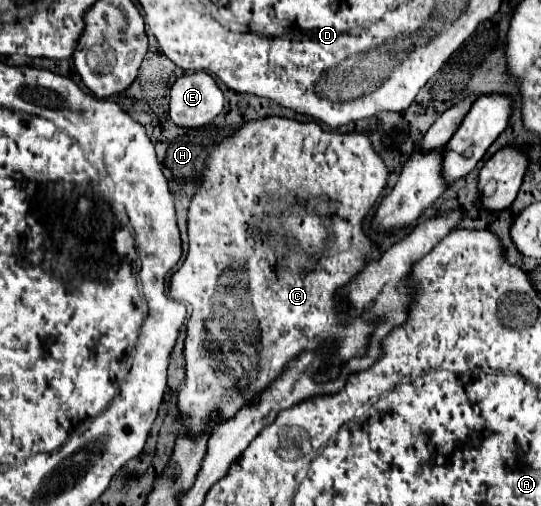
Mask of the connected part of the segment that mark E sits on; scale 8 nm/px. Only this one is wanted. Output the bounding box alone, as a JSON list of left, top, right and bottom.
[169,71,225,127]

